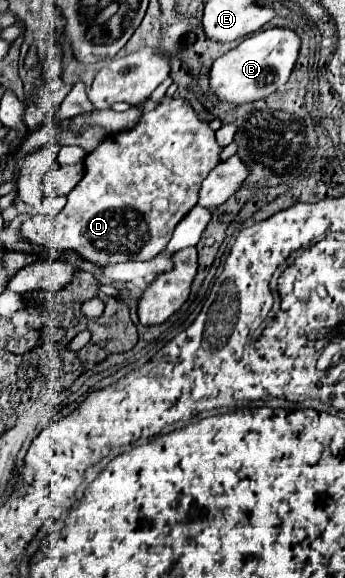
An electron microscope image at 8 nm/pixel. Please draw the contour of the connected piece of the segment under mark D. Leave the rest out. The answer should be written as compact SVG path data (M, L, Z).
M171 98L161 102L155 110L143 114L135 128L107 136L93 154L87 154L85 176L67 194L65 208L57 216L31 216L21 226L21 234L57 252L71 248L95 264L155 258L167 246L177 222L197 204L199 186L219 164L219 152L221 146L215 142L215 132L195 116L185 100Z

